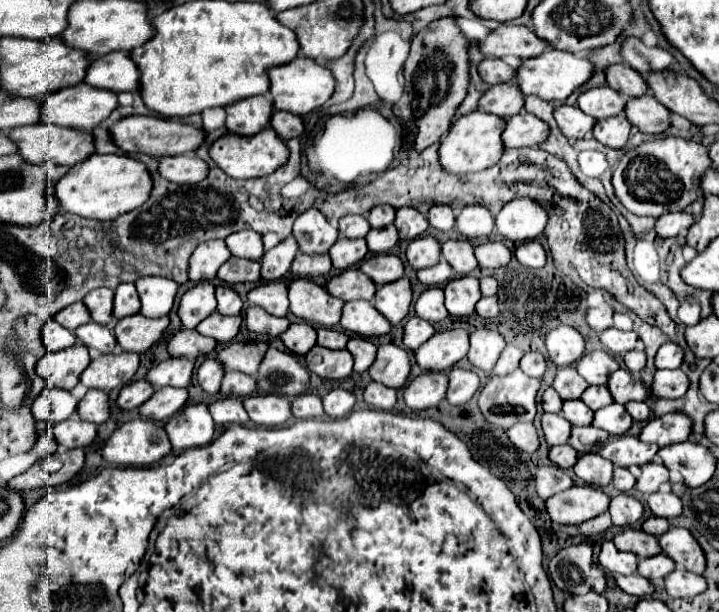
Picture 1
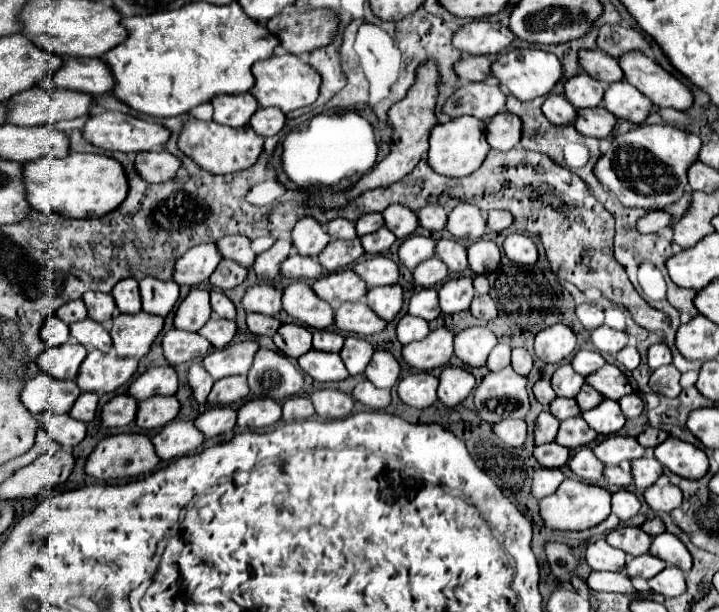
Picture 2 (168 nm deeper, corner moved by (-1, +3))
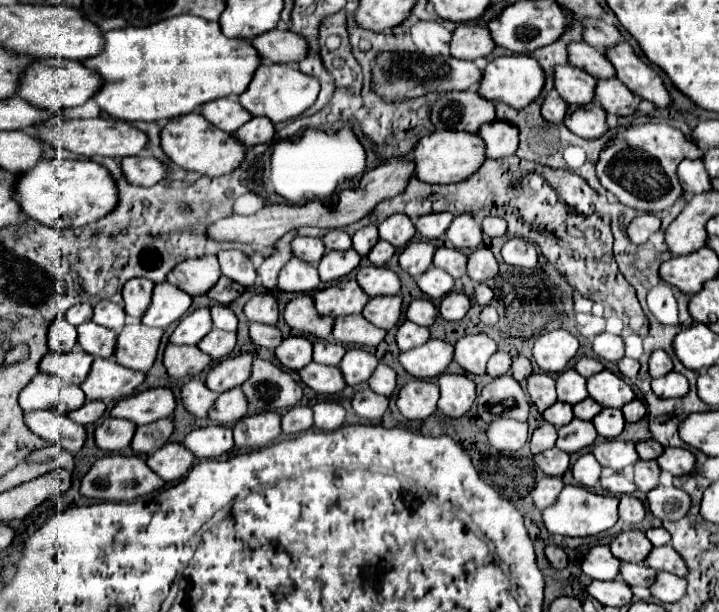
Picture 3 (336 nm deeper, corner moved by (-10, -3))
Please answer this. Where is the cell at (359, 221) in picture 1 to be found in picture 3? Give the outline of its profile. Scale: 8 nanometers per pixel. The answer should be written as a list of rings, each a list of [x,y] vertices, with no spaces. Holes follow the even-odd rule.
[[[330,230],[324,236],[326,250],[350,250],[352,248],[352,238],[346,230]]]

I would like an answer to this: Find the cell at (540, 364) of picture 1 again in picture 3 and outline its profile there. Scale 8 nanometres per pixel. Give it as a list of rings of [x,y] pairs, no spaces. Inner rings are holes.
[[[518,356],[518,358],[514,358],[512,374],[514,374],[514,378],[516,378],[518,382],[526,380],[526,378],[532,374],[532,362],[530,362],[530,358],[526,358],[526,356]]]

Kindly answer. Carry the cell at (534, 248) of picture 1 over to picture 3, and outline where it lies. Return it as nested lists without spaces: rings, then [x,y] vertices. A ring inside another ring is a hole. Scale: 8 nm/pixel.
[[[510,238],[502,246],[502,258],[506,264],[520,266],[520,268],[536,268],[538,264],[538,250],[532,242],[524,238]]]

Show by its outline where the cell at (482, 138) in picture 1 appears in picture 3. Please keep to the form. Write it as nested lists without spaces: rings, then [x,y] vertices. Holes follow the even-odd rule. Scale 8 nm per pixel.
[[[442,130],[432,132],[430,136],[420,138],[418,146],[414,148],[416,160],[416,176],[424,182],[432,184],[454,184],[470,178],[486,160],[486,144],[480,140],[478,134],[470,132],[456,132],[456,130]]]

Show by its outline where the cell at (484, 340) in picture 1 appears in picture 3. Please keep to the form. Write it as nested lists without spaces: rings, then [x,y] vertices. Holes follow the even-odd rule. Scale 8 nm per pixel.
[[[486,334],[464,336],[456,342],[454,360],[470,374],[486,374],[486,362],[496,350],[496,342]]]

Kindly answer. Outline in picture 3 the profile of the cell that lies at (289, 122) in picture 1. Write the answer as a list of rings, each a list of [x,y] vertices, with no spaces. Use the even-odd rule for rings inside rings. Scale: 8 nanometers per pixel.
[[[252,118],[248,124],[244,124],[242,128],[238,128],[236,138],[244,144],[244,146],[256,146],[256,144],[266,144],[274,138],[276,130],[274,124],[270,120],[264,118]]]

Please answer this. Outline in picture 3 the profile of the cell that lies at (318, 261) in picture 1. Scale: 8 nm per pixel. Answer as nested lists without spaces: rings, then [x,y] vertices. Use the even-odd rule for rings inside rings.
[[[292,258],[278,276],[278,288],[284,292],[314,292],[320,288],[318,270],[298,258]]]

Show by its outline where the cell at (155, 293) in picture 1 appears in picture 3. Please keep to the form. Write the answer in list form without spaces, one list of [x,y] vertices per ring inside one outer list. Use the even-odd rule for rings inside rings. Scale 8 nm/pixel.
[[[168,282],[156,284],[154,292],[152,292],[152,304],[148,306],[142,322],[146,326],[166,328],[172,322],[180,320],[184,316],[184,312],[190,308],[190,304],[192,304],[192,298],[184,290],[168,284]]]

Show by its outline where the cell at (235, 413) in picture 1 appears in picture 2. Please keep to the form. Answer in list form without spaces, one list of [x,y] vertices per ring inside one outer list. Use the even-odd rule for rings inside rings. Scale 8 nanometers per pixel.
[[[215,406],[203,414],[199,414],[195,418],[195,428],[199,432],[203,432],[203,436],[207,440],[215,438],[215,436],[221,436],[221,434],[227,434],[235,428],[235,410],[229,408],[229,406]]]

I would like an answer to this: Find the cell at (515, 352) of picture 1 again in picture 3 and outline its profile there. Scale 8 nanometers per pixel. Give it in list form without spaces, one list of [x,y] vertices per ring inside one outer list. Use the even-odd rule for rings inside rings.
[[[496,352],[490,360],[488,360],[488,376],[496,378],[496,376],[502,376],[502,374],[510,374],[512,368],[512,356],[508,352]]]

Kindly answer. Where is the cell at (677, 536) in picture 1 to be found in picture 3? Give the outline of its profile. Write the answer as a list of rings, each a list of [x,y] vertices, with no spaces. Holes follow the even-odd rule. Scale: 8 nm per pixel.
[[[670,544],[654,548],[648,554],[648,560],[644,560],[644,562],[648,566],[656,568],[658,572],[672,572],[676,576],[688,576],[688,566],[686,566],[684,558]]]

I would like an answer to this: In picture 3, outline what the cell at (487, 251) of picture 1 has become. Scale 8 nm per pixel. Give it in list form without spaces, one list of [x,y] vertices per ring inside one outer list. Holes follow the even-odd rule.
[[[478,248],[468,258],[468,276],[474,282],[488,282],[498,274],[498,260],[488,248]]]

